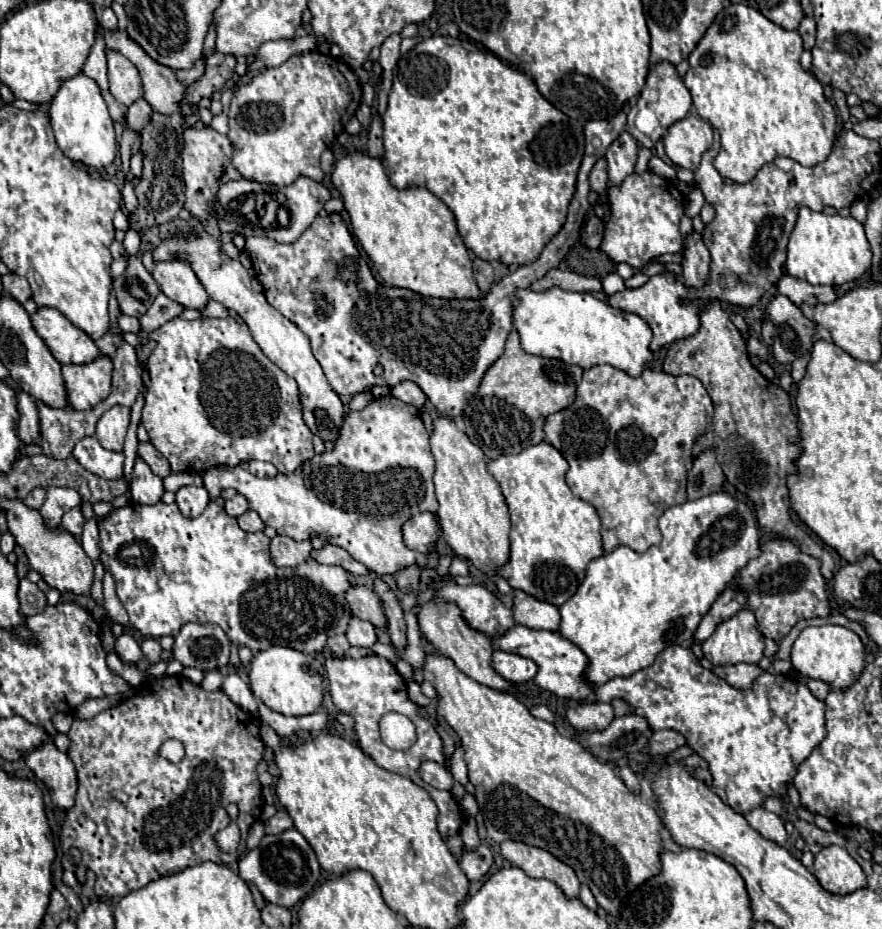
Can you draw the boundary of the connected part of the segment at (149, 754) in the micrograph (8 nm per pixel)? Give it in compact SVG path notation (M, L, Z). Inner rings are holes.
M174 675L174 677L162 677L162 679L152 679L152 681L144 681L138 689L136 689L136 695L120 701L116 707L108 709L108 711L102 711L98 713L96 717L92 719L74 719L70 731L66 733L68 739L70 739L70 749L68 749L68 757L70 761L74 763L76 767L76 773L78 773L78 793L76 793L76 805L66 813L66 821L64 821L64 831L60 833L60 845L62 845L62 865L64 869L68 869L72 865L72 871L76 873L78 881L84 885L88 883L88 875L94 875L94 883L92 883L92 889L98 897L102 899L110 899L110 901L118 901L120 897L128 895L132 889L140 889L144 885L148 885L150 881L158 879L158 877L164 877L164 875L174 875L174 873L180 873L182 869L186 867L192 867L192 865L198 865L198 863L204 863L204 861L214 861L214 863L224 863L224 865L232 865L236 863L244 853L246 853L246 833L250 829L250 825L260 817L260 809L262 809L262 795L260 795L260 781L258 781L258 771L256 771L256 765L262 761L262 749L264 749L264 743L260 739L260 727L258 727L258 721L254 715L242 711L238 705L234 705L222 691L204 691L200 685L194 685L192 681L188 681L186 677L182 675ZM166 739L178 739L182 741L184 745L184 759L180 763L170 763L168 759L164 759L160 755L160 747ZM112 791L124 791L128 795L128 801L120 803L114 799ZM228 803L236 803L240 813L238 813L238 829L242 833L242 839L240 839L240 847L234 851L234 853L224 853L218 849L216 841L214 841L214 835L220 831L220 829L226 829L230 825L230 817L226 813L226 805ZM72 849L78 849L80 851L80 863L72 863L70 859L70 851Z

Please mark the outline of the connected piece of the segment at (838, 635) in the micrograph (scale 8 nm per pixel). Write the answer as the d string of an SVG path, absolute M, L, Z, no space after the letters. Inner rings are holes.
M842 625L806 627L792 645L792 665L802 675L824 681L832 689L850 689L866 665L866 649L860 637Z

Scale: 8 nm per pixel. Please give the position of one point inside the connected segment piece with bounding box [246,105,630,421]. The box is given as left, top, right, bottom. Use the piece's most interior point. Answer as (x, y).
(320, 282)

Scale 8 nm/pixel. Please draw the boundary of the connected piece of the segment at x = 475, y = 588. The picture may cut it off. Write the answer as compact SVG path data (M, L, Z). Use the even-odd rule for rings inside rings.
M432 581L438 587L436 601L452 601L462 609L464 619L472 629L480 629L488 637L506 633L514 625L512 611L484 585L454 585Z

